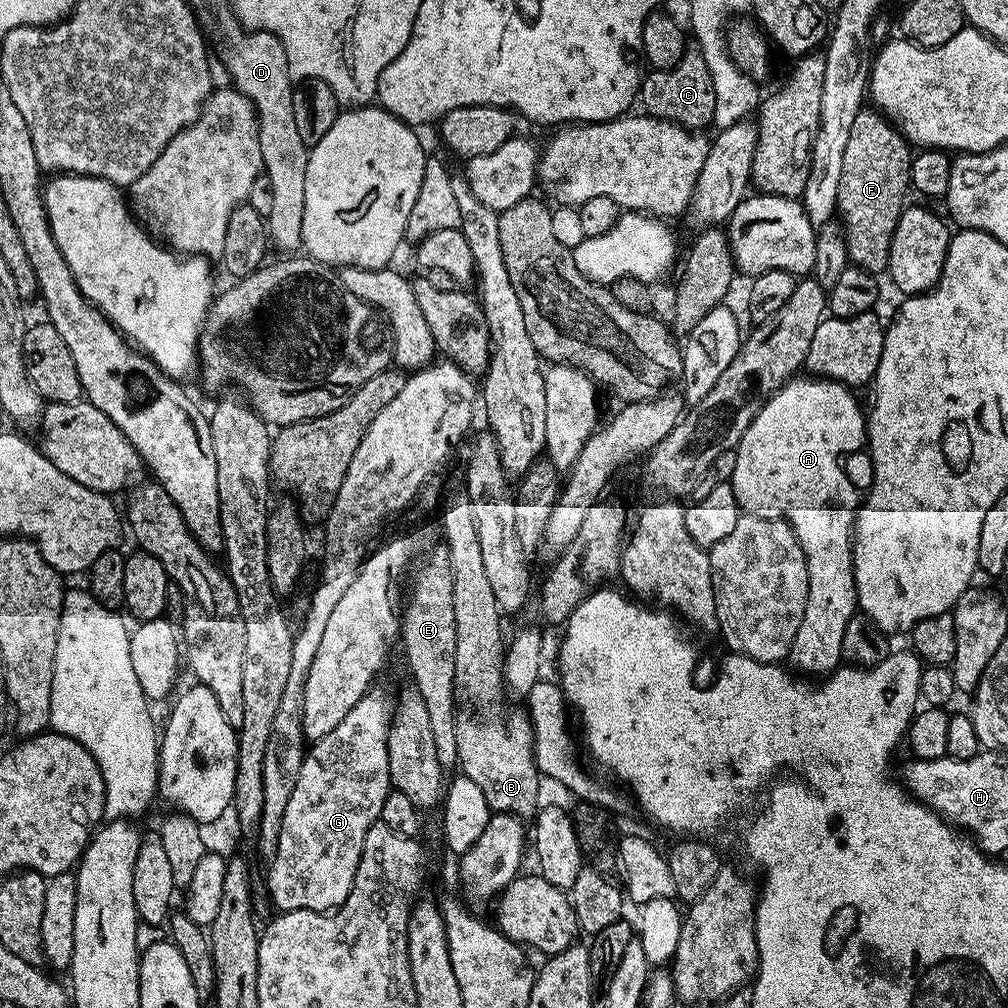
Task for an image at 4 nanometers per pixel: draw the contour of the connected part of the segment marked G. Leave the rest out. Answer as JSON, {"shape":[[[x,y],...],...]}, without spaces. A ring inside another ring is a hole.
{"shape":[[[374,686],[369,689],[369,692],[363,696],[354,706],[345,718],[339,722],[334,730],[315,741],[306,753],[303,760],[303,766],[296,782],[296,788],[290,796],[290,801],[284,810],[282,824],[279,832],[279,840],[277,844],[277,853],[275,858],[270,862],[270,894],[278,906],[279,911],[292,911],[294,909],[302,909],[306,912],[323,912],[328,913],[339,908],[344,904],[346,898],[353,888],[353,883],[356,881],[357,868],[361,862],[362,850],[365,848],[366,834],[369,833],[370,826],[377,823],[380,818],[382,805],[386,800],[386,794],[391,792],[391,780],[389,778],[389,726],[392,722],[392,713],[394,711],[392,698],[389,698],[388,692],[384,688]]]}

